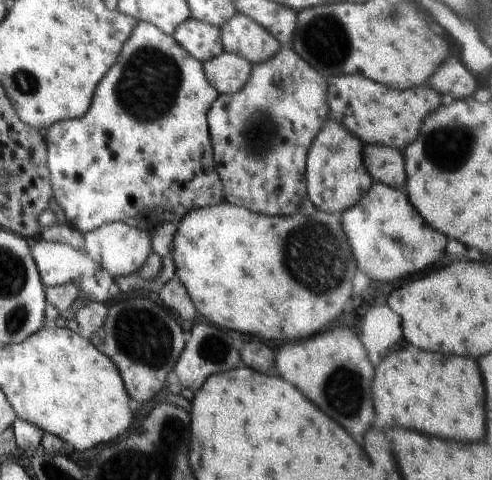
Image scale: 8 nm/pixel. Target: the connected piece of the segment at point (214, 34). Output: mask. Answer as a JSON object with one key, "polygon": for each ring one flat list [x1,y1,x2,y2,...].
{"polygon":[[192,17,181,23,172,37,202,63,223,52,221,29]]}

